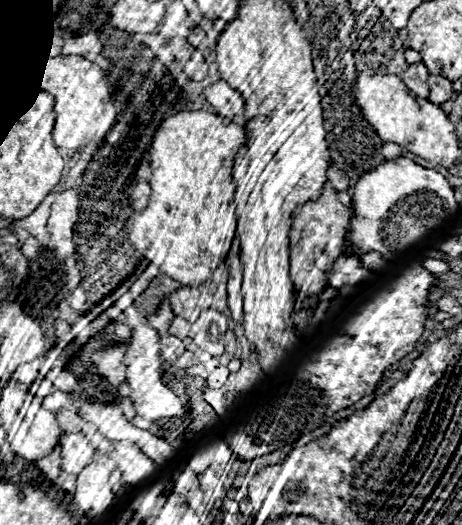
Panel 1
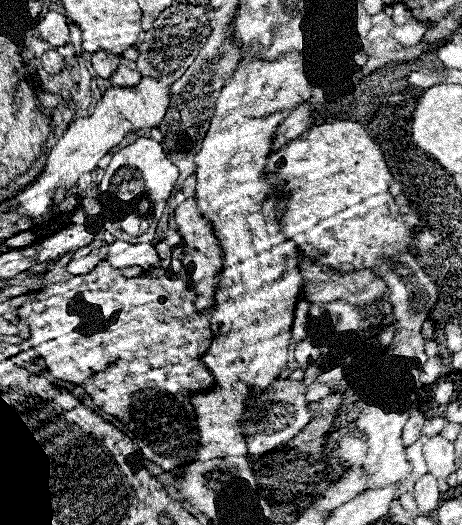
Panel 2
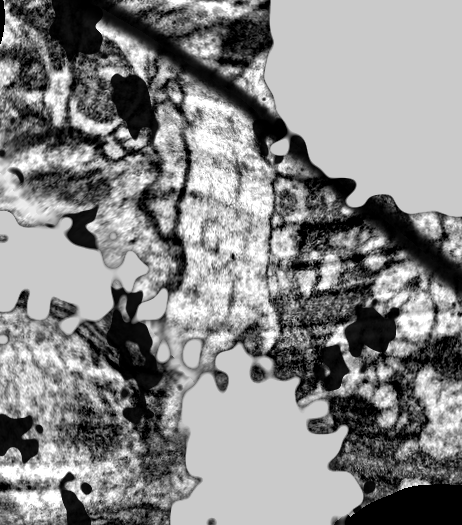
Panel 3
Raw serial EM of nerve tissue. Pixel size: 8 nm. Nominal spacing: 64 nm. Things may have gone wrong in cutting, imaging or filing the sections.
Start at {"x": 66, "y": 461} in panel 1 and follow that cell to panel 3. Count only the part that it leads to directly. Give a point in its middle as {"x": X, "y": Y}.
{"x": 416, "y": 317}

